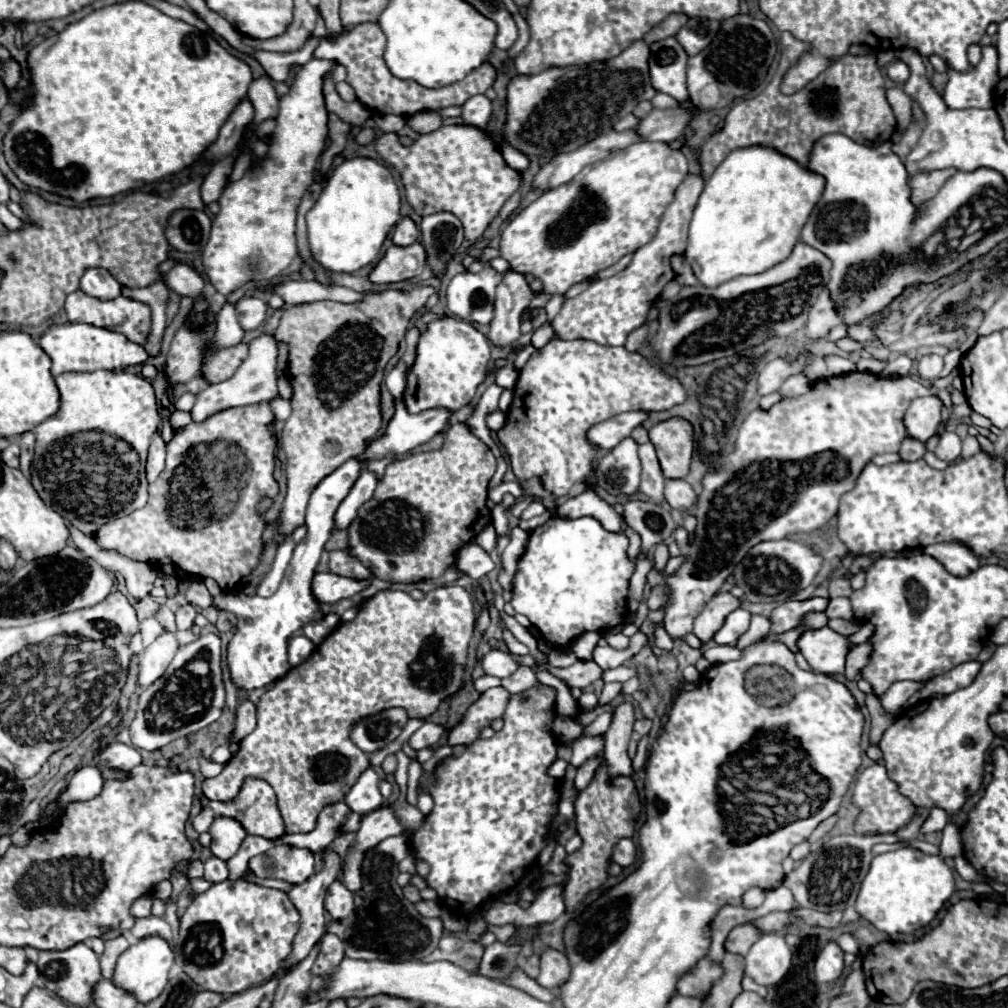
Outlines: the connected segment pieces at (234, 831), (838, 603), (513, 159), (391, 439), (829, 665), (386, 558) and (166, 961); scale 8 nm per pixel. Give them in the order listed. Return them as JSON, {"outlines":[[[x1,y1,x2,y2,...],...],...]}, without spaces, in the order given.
{"outlines":[[[216,818,208,832,212,836,212,854,224,862,228,862,238,852,242,840,246,838,246,830,232,818]],[[832,598,832,600,828,602,826,616,828,616,828,618,844,618,844,620,854,618,850,600,848,600,848,598]],[[508,142,502,144,502,154,504,154,506,164,508,164,510,168,514,168,516,172,524,172,524,170,528,168,528,158,526,158,522,152,514,150,514,146,510,146]],[[396,400,396,410,394,410,394,416,392,416,392,420,388,422,386,430,384,430,378,438,374,438,374,440,366,446,366,450,364,450,360,456,356,456,356,458,358,458,360,462,366,462,366,460,396,458,396,456,400,456,400,454,406,454,406,452,410,452,412,448,416,448,416,446,428,442,430,438,434,438,438,432,442,432,442,428,444,428,444,424,448,422,448,418,450,418,450,412,448,412,448,410,440,410,440,408,438,408,438,410,424,410,424,412,420,412,420,414,410,414,410,412,406,410,404,402,402,402,402,400]],[[828,626,802,632,796,640,796,646,814,672,822,674,844,672,844,658,850,648,848,638,830,630]],[[454,424,446,432,446,442,440,450,412,454,388,464,374,496,358,510,358,516,350,524,350,552,380,580,416,584,420,580,440,578,456,562,456,552,472,540,472,534,480,534,480,530,492,522,486,500,488,482,494,472,496,458,492,450,472,436,464,424]],[[146,936,120,954,112,982,116,986,124,988,126,992,134,994,140,1004,146,1004,146,1002,158,998,158,994,162,994,162,990,168,982,172,964,174,964,174,952,170,948,170,944,160,936]]]}

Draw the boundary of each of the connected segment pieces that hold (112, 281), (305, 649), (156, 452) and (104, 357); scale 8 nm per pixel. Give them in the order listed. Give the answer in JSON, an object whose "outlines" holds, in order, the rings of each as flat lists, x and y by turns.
{"outlines":[[[88,268,80,278,80,290,98,300,114,300,122,294,122,286,118,284,118,280,102,268]],[[302,634,292,636,292,640,288,644,288,662,290,662,290,666,298,666,304,660,308,660,312,650,314,650,314,644,306,636,302,636]],[[154,434,152,444,150,444,150,450,148,450,148,464,146,464,146,476,148,476,148,482,150,484,164,470,164,458,166,458,166,444,160,438,160,434]],[[62,324,50,326,38,340,40,348,52,360,52,376,62,372,94,372,94,370,122,370,146,362,148,354,142,346,132,344,124,334,110,332,106,328,96,328,90,324]]]}

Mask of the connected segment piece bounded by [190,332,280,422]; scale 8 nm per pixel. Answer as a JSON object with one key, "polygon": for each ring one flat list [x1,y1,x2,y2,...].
{"polygon":[[260,334,258,338,254,338,250,342,250,356,242,362,242,366,236,370,236,374,220,384,212,384,206,390,202,390,196,398,194,408,190,410,192,422,204,422,206,418,234,408,234,406,250,406,250,404,258,404,258,402,270,402,272,398,278,396,276,390,276,362,278,362,278,340,274,334]]}

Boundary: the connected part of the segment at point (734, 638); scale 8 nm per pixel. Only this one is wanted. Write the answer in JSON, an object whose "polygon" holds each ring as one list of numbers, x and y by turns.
{"polygon":[[742,608,734,610,734,612,726,618,724,626,714,634,714,642,716,642,716,644,734,646,734,644,738,642,738,638,750,628,750,618,752,618,750,612,746,612,746,610,742,610]]}

